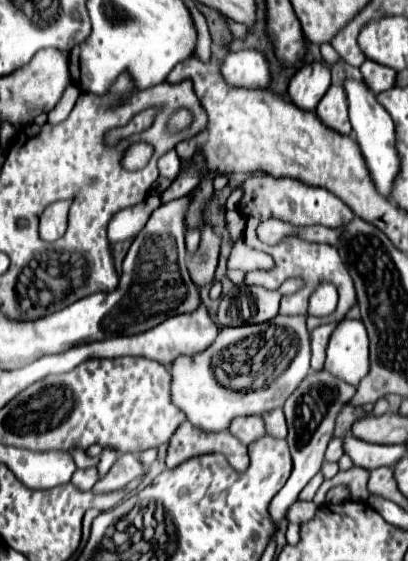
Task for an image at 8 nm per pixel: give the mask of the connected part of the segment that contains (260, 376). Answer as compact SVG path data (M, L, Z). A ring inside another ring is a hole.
M277 315L275 319L259 325L243 327L225 327L219 333L219 339L193 357L177 357L171 365L173 385L171 399L187 415L189 423L207 433L227 431L235 417L263 415L267 411L283 407L287 397L299 387L299 383L309 373L311 359L311 333L305 329L305 317L301 315ZM229 379L249 379L249 385L229 385Z

